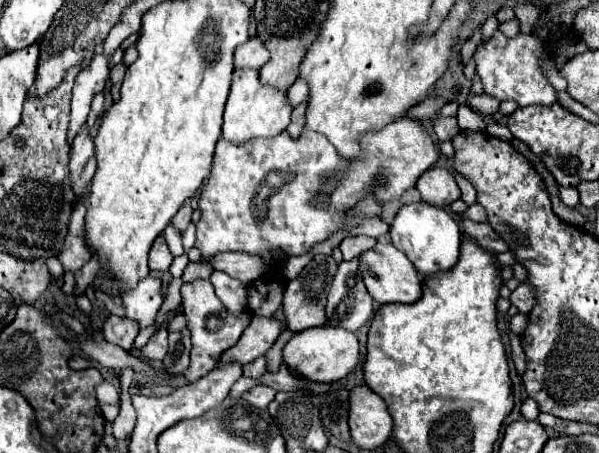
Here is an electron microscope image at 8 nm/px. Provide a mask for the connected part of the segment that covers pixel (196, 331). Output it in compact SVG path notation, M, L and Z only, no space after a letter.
M195 280L181 286L181 310L187 318L187 328L191 332L191 344L193 344L191 364L185 372L185 378L189 382L195 382L215 368L215 364L219 362L225 350L237 344L237 338L243 334L243 330L251 322L251 312L239 314L239 316L229 314L229 310L225 310L221 300L215 296L215 290L209 280Z

